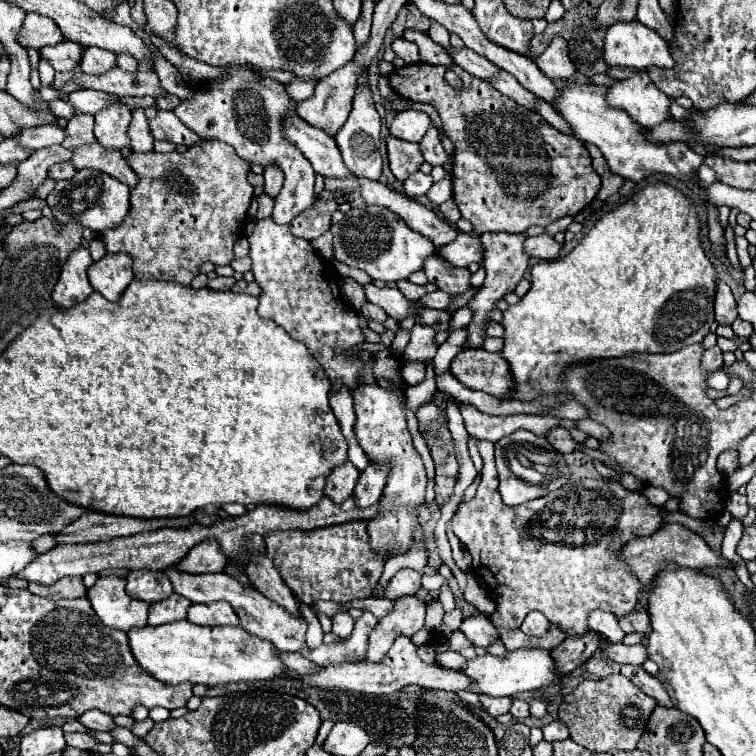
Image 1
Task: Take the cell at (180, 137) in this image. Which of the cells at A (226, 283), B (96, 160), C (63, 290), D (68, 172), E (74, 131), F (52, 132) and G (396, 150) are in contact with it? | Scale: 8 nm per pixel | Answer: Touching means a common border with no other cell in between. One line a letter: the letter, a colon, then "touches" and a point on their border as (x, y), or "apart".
A: apart
B: apart
C: apart
D: apart
E: apart
F: apart
G: apart

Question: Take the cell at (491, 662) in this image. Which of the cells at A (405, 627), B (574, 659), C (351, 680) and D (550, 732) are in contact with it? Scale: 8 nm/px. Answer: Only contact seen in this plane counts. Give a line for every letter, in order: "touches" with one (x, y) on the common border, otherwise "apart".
A: apart
B: touches (554, 665)
C: touches (467, 677)
D: apart

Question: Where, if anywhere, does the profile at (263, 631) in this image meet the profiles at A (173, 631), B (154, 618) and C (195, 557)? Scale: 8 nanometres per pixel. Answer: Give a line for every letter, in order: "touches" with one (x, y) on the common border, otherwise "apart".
A: touches (260, 637)
B: touches (183, 596)
C: touches (197, 574)

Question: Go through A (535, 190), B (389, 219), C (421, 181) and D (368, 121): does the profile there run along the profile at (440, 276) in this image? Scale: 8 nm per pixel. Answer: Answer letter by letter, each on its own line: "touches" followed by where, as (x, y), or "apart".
A: apart
B: touches (426, 258)
C: apart
D: apart

